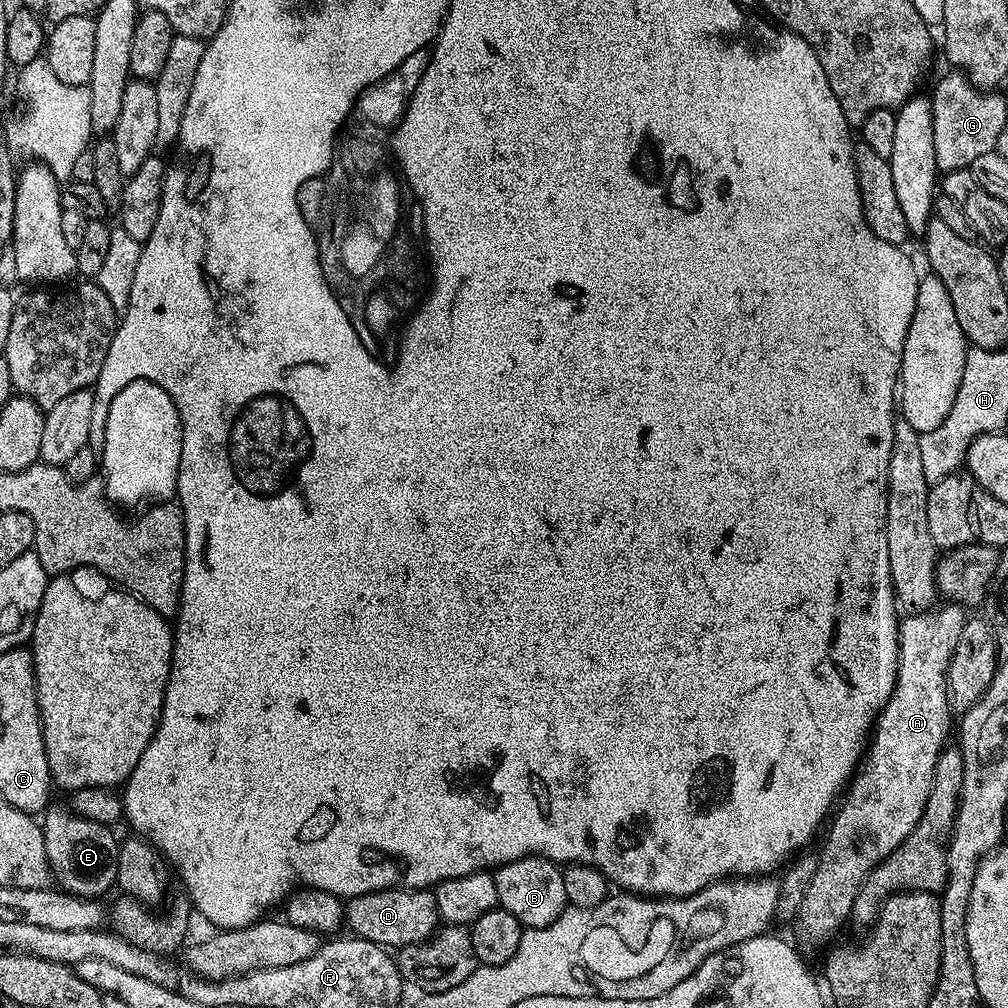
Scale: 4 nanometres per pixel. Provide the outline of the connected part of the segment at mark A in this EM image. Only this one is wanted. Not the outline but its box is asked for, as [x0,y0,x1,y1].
[794,602,966,945]

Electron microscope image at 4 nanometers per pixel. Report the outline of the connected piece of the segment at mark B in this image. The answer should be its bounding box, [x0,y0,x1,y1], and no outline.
[495,856,569,929]

